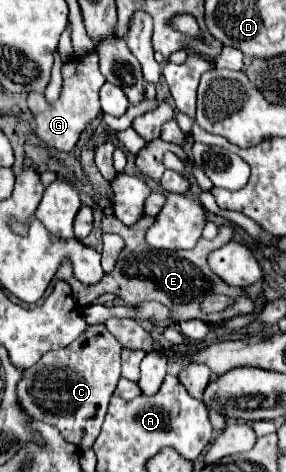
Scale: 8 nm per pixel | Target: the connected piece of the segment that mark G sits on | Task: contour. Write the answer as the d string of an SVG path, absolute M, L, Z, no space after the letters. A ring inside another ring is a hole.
M90 53L82 59L72 59L68 65L62 67L62 77L64 77L64 87L62 95L56 103L46 103L42 93L30 93L32 97L28 99L28 107L34 115L36 121L36 137L46 143L48 147L56 147L60 151L72 151L80 133L100 113L100 101L98 101L98 91L104 85L104 77L98 71L98 57L96 53Z

